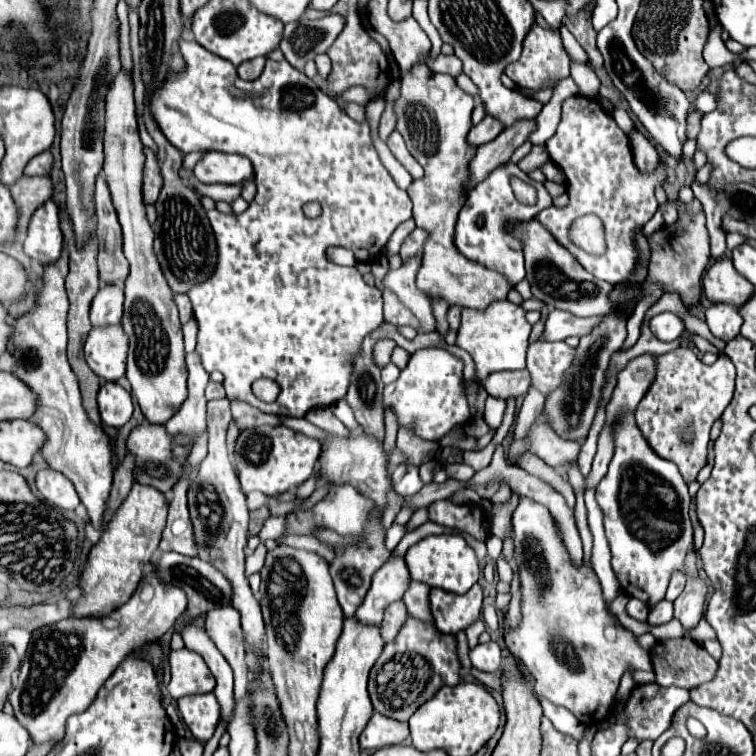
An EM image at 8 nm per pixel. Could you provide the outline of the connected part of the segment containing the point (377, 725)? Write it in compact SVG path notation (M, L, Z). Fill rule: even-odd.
M374 713L360 735L362 749L380 749L386 745L404 743L410 735L408 723L398 723L396 719L386 719L384 715Z

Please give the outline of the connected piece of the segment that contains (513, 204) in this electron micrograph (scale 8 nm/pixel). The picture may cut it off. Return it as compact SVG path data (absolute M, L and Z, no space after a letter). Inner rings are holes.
M504 163L504 165L498 167L484 179L480 181L470 193L468 193L468 199L458 215L458 221L456 221L456 231L454 231L454 245L456 249L470 261L476 261L476 263L482 263L488 269L494 269L494 271L500 271L502 275L508 277L508 281L512 285L516 285L518 281L524 279L524 259L522 259L522 243L512 235L512 233L506 233L506 227L508 223L526 223L526 221L532 221L542 209L550 207L552 197L548 195L546 187L534 179L530 179L516 163ZM520 177L522 181L530 183L536 193L538 193L538 201L534 207L530 205L522 205L518 203L518 199L514 197L514 192L511 187L511 178Z

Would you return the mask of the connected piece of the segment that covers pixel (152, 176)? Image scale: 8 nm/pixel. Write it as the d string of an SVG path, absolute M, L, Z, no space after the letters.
M146 147L146 165L144 165L144 203L154 203L160 195L162 189L162 175L160 175L160 167L156 161L156 153Z

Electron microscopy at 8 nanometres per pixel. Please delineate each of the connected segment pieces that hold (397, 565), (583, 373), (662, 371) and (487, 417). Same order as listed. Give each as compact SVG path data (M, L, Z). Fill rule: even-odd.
M392 555L372 577L372 585L356 611L360 623L366 625L380 625L384 609L402 599L404 591L408 589L412 577L402 557Z
M608 313L600 327L596 327L590 335L584 335L580 339L580 347L576 347L576 357L570 369L564 371L562 383L558 389L554 389L544 403L546 423L552 427L552 431L562 439L586 439L588 429L592 425L600 389L604 385L604 373L610 363L610 355L622 347L626 339L626 319L620 313Z
M676 347L658 357L658 375L638 407L636 423L654 451L678 465L686 483L694 481L706 465L710 427L732 399L734 377L734 365L726 355L720 355L714 365L704 365L688 347Z
M488 397L486 399L486 411L484 411L484 421L498 429L500 423L502 423L502 415L504 415L504 409L506 409L506 401L504 399L498 399L498 397Z

